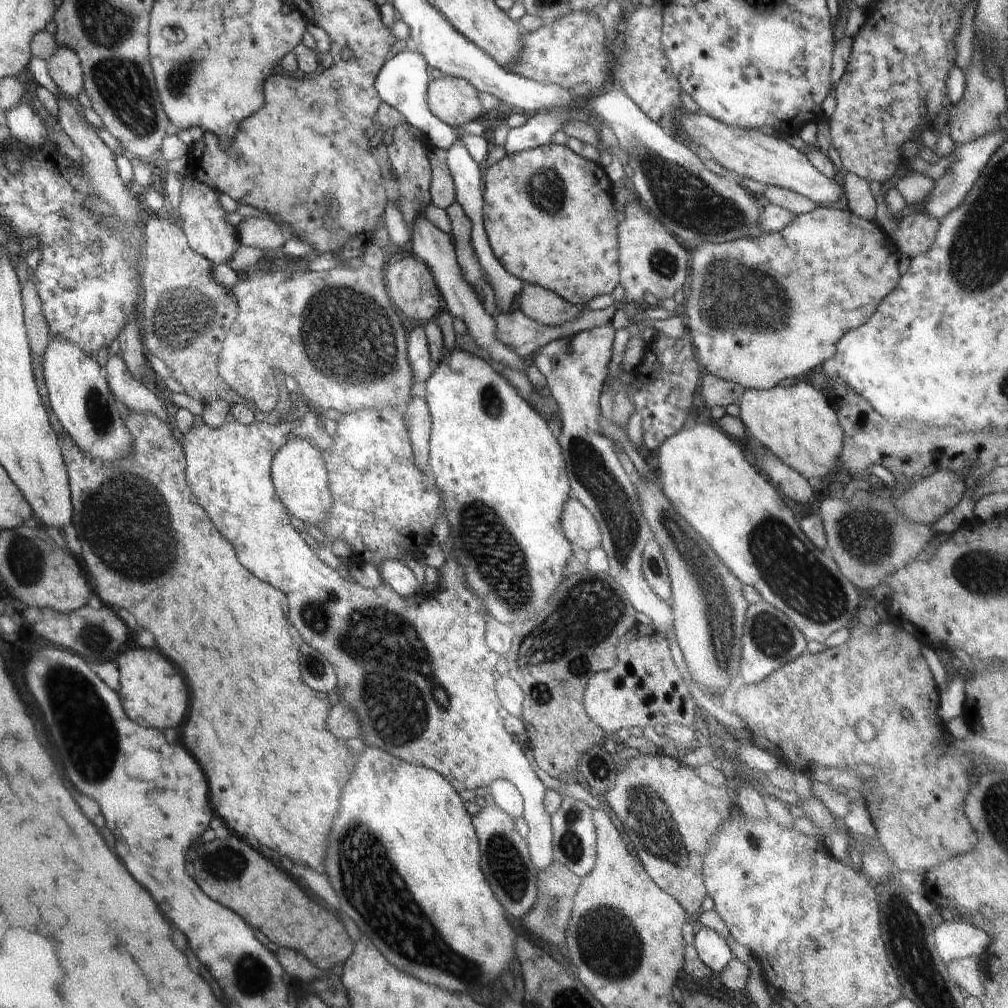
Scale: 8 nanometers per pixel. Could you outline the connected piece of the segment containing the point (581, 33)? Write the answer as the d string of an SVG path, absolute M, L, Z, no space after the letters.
M578 8L569 15L553 20L550 25L543 25L536 32L528 33L522 30L522 34L523 50L508 71L538 82L569 89L588 84L590 90L606 80L602 46L604 26L598 20L588 18Z

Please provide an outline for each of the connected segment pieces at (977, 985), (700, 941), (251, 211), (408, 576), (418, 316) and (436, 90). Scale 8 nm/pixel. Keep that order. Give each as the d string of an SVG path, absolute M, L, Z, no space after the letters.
M979 952L972 957L958 958L947 964L952 980L967 994L982 998L985 993L985 984L980 981L977 972L981 968Z
M701 927L693 945L700 960L712 972L721 973L732 960L733 954L725 938L712 929Z
M242 206L238 212L242 220L233 226L233 232L240 245L260 248L266 254L282 248L289 236L278 223L266 215L258 216L258 209L250 206Z
M388 559L378 566L383 582L390 585L394 592L401 597L409 597L416 592L421 592L421 587L412 573L402 560Z
M408 256L399 261L391 260L384 271L385 289L394 308L400 310L404 316L417 320L419 325L434 322L444 304L435 278L425 262L416 256Z
M443 76L427 84L427 105L438 120L459 127L485 114L478 93L465 78Z

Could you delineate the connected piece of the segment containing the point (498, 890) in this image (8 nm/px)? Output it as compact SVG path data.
M493 803L471 818L480 840L480 868L486 876L486 882L504 910L522 918L535 905L538 894L538 870L531 861L524 835L516 829L515 819Z

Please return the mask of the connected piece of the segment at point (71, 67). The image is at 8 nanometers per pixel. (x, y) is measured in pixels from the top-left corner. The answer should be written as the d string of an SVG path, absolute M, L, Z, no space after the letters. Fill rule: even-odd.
M60 47L46 62L49 66L49 75L61 92L78 100L79 94L84 92L84 83L83 67L77 54L66 47Z

